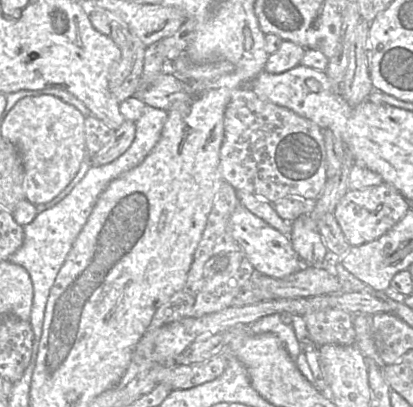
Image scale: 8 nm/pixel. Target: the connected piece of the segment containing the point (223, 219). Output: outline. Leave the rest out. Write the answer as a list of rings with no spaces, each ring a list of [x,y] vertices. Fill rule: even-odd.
[[[223,182],[208,215],[184,287],[156,310],[146,332],[184,318],[198,318],[231,307],[239,290],[258,274],[231,234],[230,217],[239,205],[242,204],[237,197],[237,190]]]

